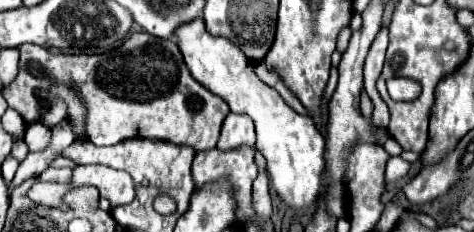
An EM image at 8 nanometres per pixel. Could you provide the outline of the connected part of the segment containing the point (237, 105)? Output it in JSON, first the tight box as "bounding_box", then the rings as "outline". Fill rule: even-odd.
{"bounding_box":[175,18,325,216],"outline":[[[201,18],[177,28],[175,42],[185,58],[191,76],[199,84],[203,84],[213,94],[221,96],[229,104],[231,112],[247,114],[249,118],[253,118],[257,134],[255,148],[267,160],[267,170],[273,188],[297,216],[303,216],[317,200],[317,194],[321,190],[321,174],[325,166],[325,142],[319,130],[315,128],[313,120],[309,116],[297,114],[291,106],[287,106],[275,88],[259,80],[259,76],[253,70],[253,62],[227,38],[211,36]]]}

